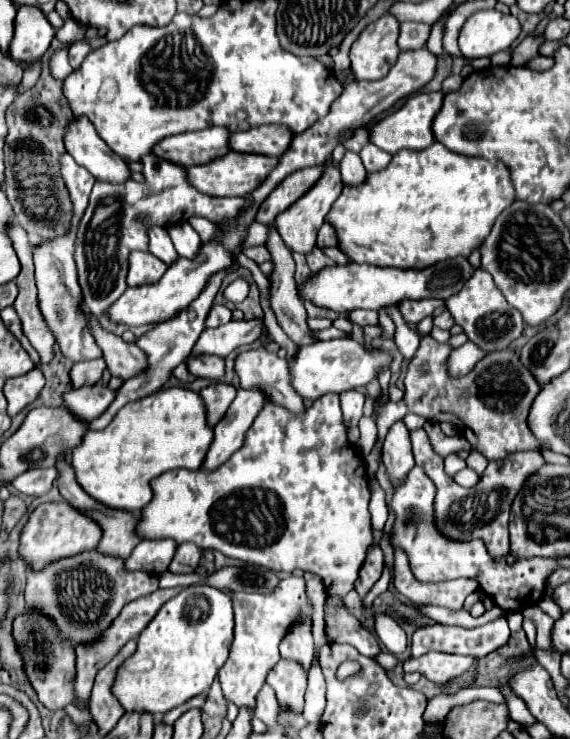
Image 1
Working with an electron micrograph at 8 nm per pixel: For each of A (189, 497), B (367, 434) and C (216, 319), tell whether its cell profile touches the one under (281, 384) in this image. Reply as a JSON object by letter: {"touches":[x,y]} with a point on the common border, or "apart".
{"A":{"touches":[287,407]},"B":"apart","C":"apart"}

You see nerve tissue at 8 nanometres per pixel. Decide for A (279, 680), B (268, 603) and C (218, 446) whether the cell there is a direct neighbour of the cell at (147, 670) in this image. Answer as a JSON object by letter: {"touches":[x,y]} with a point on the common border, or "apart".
{"A":"apart","B":{"touches":[233,634]},"C":"apart"}

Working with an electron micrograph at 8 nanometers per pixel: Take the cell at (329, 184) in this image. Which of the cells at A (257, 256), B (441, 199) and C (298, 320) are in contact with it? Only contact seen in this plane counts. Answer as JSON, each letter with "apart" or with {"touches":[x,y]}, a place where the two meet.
{"A":"apart","B":{"touches":[332,203]},"C":{"touches":[281,238]}}

